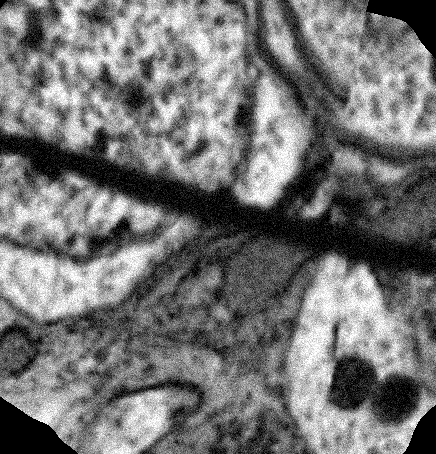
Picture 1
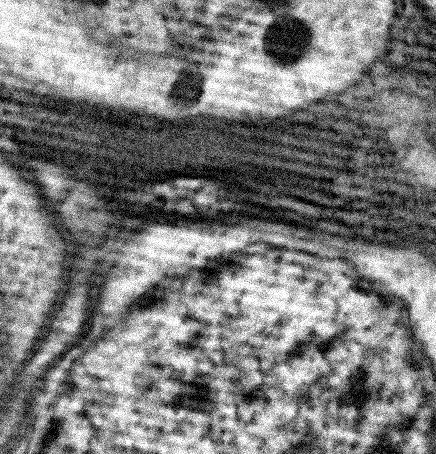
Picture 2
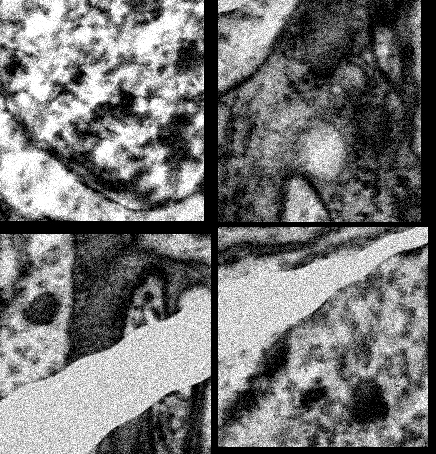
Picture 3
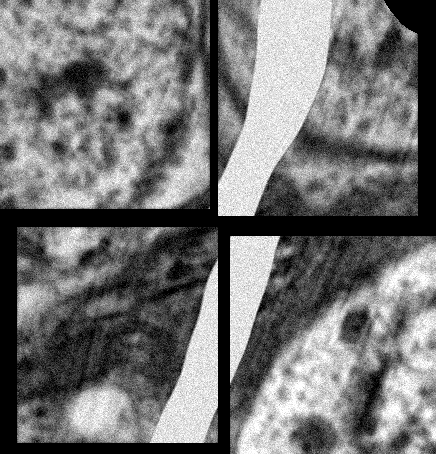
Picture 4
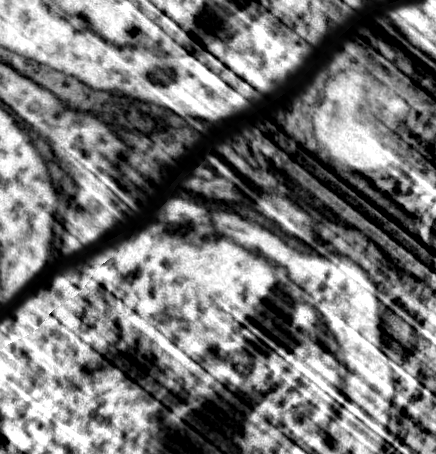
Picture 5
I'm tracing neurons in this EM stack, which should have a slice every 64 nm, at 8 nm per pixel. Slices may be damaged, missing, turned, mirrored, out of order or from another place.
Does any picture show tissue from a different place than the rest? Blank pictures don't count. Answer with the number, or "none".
none

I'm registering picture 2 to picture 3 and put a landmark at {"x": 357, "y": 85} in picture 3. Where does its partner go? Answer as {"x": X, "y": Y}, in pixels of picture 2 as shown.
{"x": 352, "y": 192}

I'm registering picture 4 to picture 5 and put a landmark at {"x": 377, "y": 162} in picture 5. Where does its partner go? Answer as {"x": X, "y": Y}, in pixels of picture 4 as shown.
{"x": 68, "y": 415}

